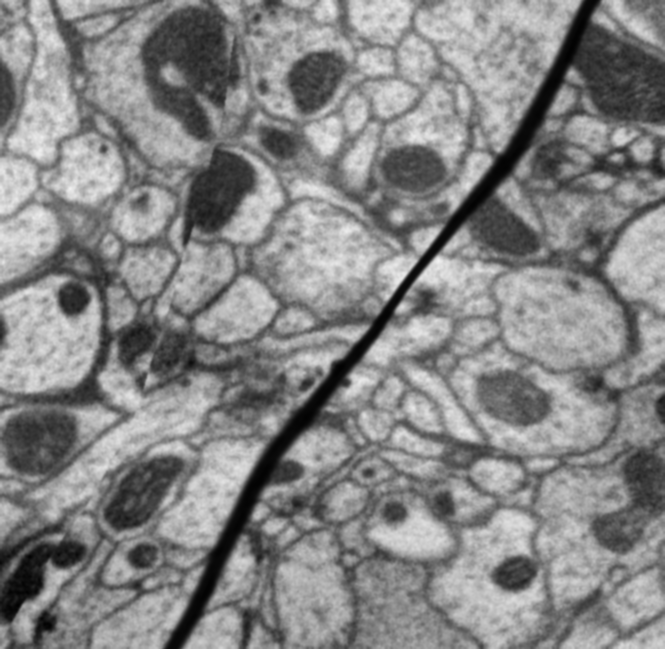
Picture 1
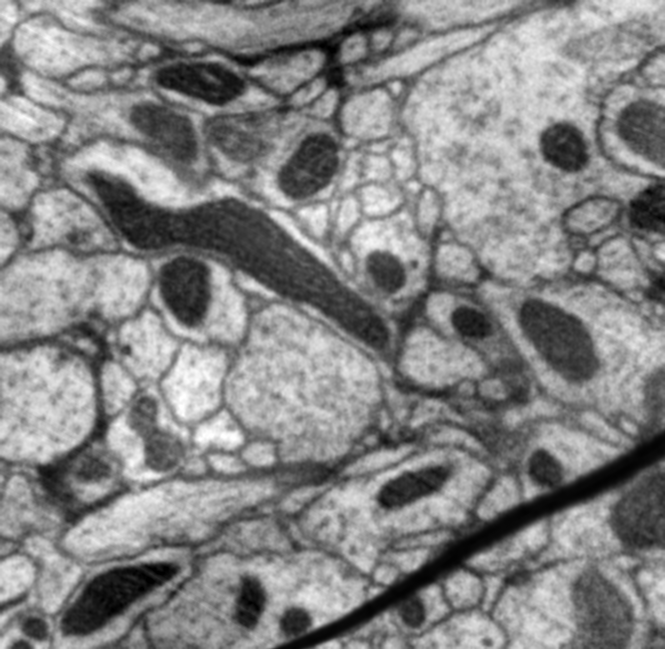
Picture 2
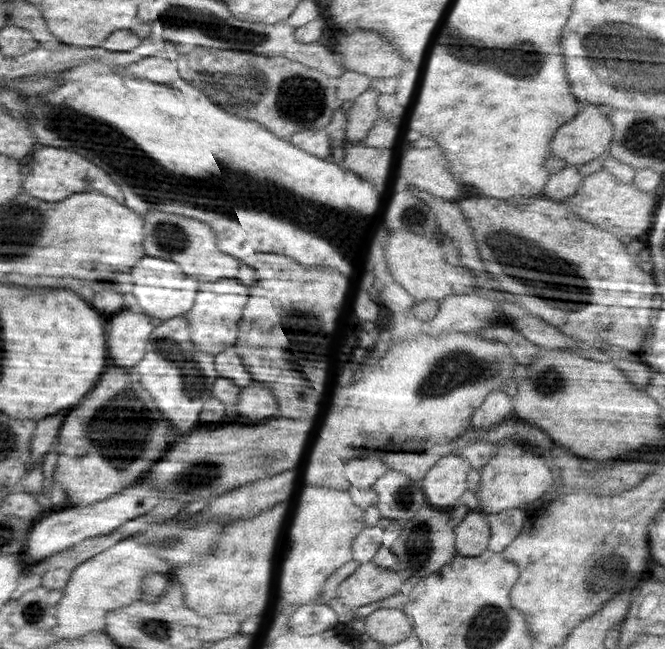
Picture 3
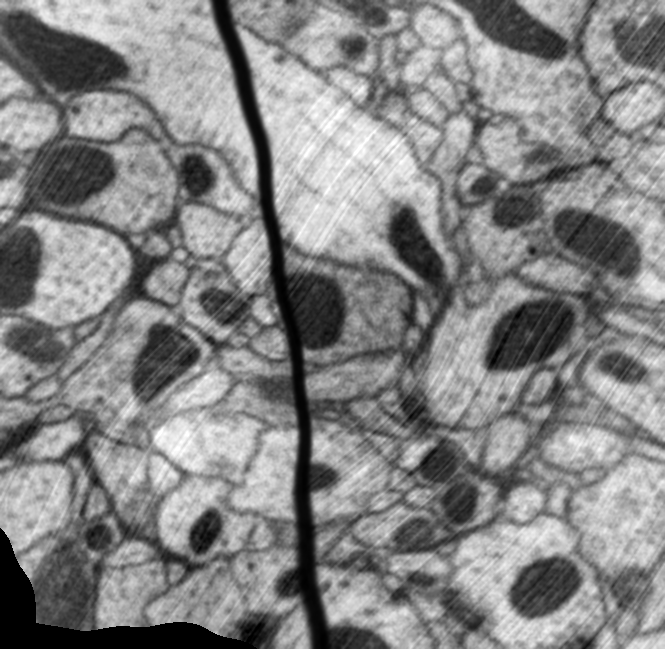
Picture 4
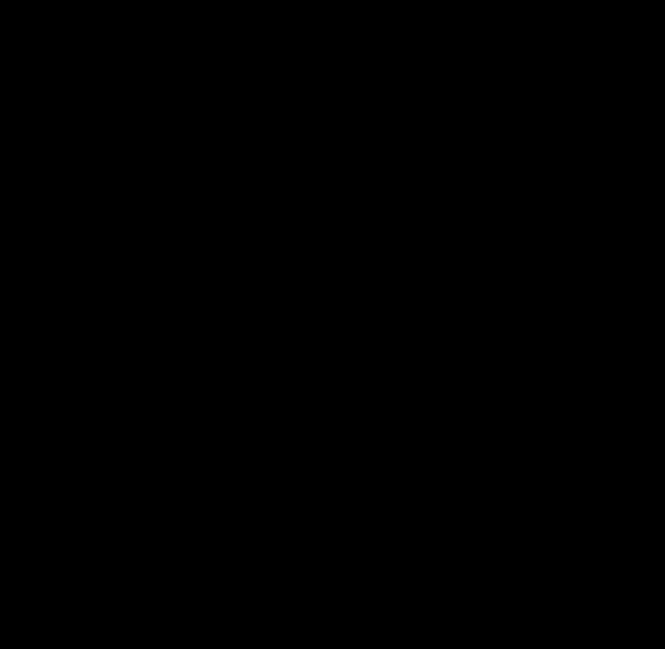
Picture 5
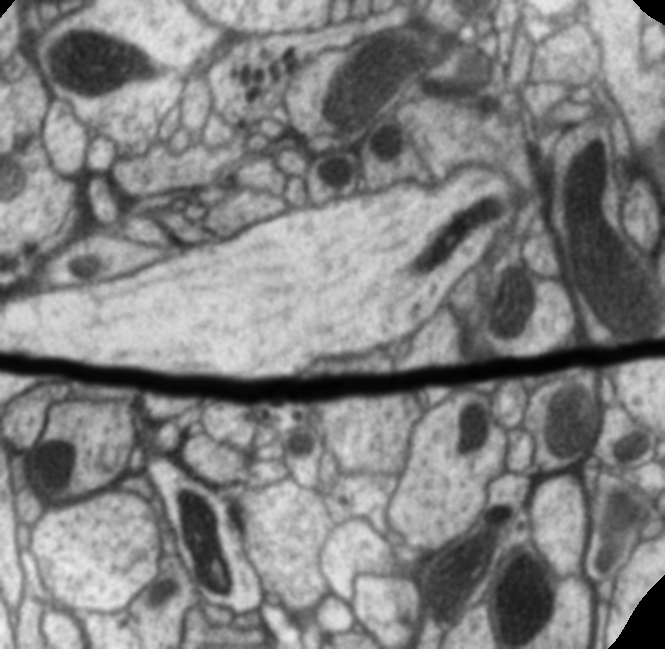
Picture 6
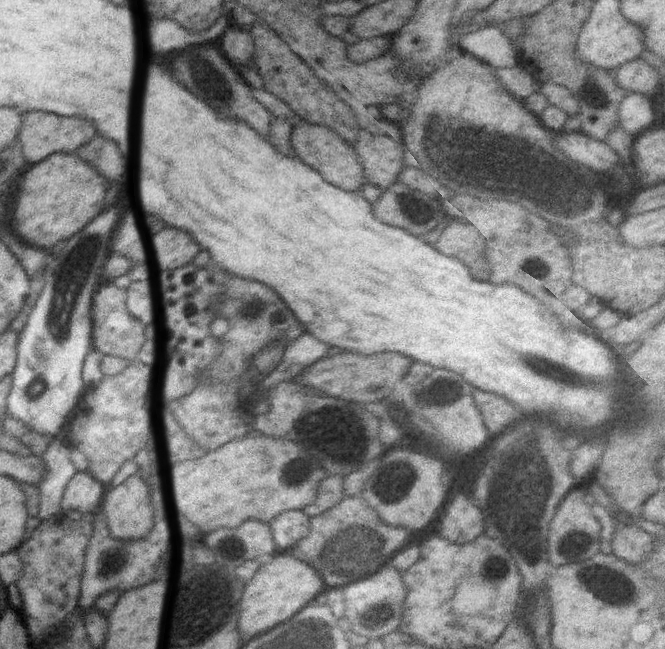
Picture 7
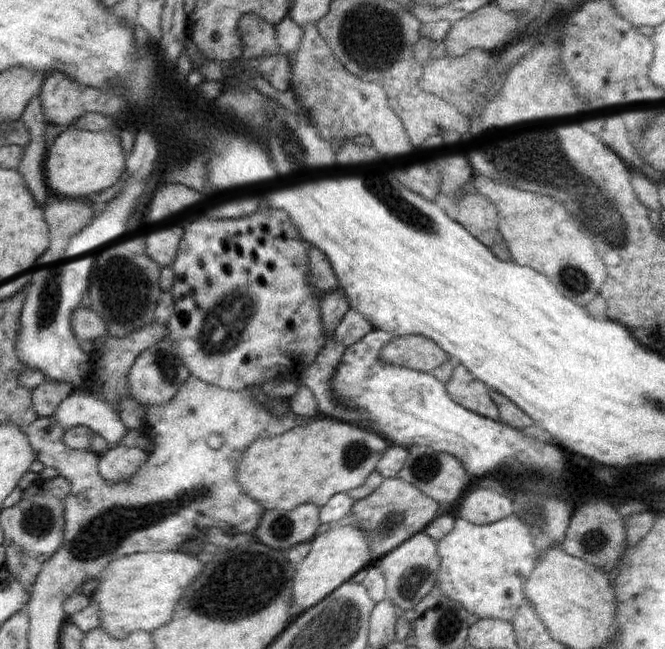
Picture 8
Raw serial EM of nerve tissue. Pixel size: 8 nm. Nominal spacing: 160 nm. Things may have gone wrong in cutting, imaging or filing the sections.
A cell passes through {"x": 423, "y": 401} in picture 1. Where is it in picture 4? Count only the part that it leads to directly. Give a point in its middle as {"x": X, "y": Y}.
{"x": 509, "y": 438}

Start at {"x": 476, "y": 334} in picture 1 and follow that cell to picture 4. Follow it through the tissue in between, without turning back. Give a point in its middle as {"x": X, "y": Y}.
{"x": 543, "y": 386}

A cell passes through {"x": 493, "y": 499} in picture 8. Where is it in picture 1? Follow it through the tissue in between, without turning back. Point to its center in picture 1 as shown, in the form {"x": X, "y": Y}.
{"x": 497, "y": 476}

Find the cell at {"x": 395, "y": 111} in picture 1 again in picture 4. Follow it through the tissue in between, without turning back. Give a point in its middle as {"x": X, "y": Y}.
{"x": 425, "y": 104}

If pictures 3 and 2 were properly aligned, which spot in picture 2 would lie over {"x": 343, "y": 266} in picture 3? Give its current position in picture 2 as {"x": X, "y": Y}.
{"x": 336, "y": 339}

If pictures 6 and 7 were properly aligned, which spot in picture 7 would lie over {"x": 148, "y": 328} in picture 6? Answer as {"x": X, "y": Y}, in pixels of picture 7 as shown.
{"x": 178, "y": 134}

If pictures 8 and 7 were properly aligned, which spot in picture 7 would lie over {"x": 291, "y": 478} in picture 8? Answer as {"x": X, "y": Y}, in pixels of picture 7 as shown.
{"x": 244, "y": 490}

